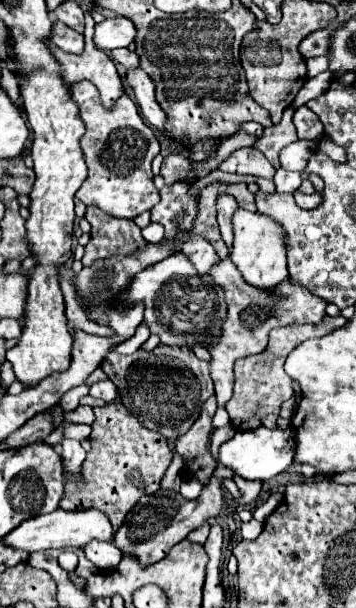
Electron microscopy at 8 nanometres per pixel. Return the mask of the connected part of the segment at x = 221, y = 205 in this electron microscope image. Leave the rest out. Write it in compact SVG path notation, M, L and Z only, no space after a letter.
M223 194L219 196L217 200L217 220L219 220L219 228L221 228L221 234L227 242L227 246L231 248L231 242L233 242L233 228L231 228L231 216L237 208L237 200L229 194Z

